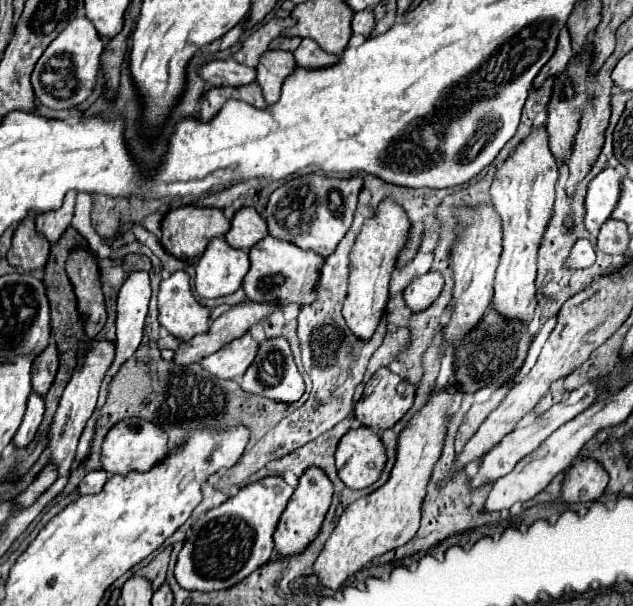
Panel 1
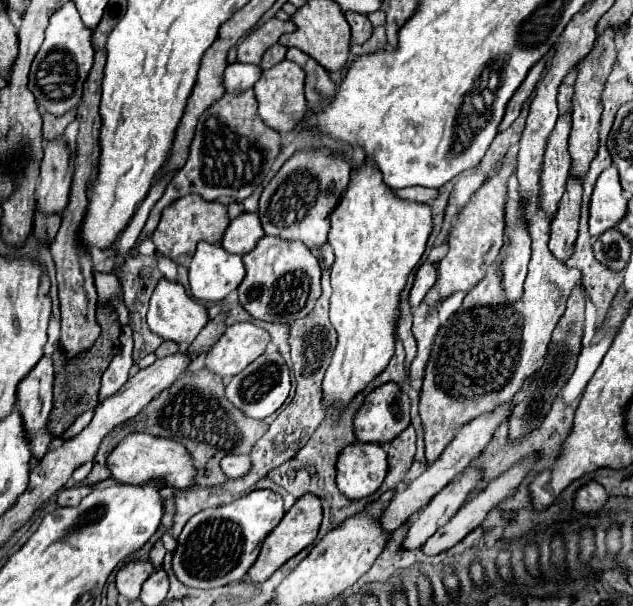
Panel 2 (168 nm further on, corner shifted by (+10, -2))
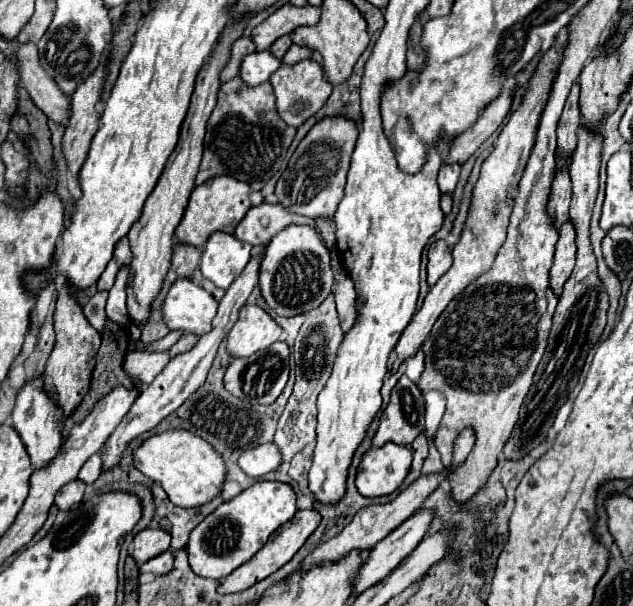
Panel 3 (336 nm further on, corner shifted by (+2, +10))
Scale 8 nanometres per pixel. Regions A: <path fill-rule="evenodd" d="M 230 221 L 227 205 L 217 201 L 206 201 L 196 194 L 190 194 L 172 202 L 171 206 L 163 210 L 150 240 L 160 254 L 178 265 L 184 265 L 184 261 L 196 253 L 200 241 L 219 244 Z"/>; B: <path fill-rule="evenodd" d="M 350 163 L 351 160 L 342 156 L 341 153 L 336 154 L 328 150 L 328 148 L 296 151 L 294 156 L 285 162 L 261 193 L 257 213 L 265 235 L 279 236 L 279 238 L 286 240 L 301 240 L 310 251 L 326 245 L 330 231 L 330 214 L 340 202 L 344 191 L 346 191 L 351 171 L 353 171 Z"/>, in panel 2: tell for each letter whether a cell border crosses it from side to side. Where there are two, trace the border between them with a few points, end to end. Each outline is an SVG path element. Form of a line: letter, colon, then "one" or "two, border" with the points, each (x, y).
A: one
B: one

